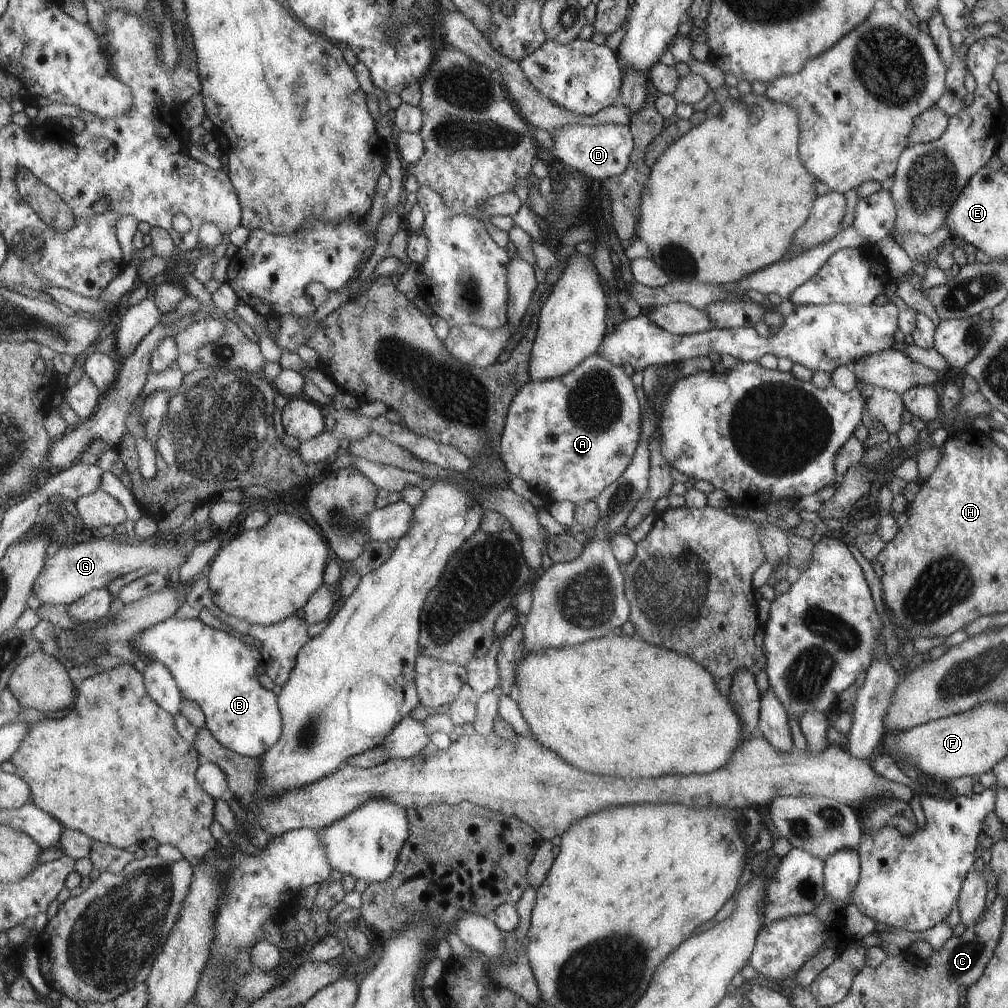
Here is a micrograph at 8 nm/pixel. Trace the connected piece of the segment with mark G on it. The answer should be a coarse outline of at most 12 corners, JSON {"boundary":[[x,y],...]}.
{"boundary":[[100,538],[47,556],[34,592],[71,605],[138,568],[186,560],[181,541]]}

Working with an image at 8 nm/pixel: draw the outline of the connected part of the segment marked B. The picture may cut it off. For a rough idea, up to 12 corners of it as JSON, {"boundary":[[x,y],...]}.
{"boundary":[[172,615],[131,640],[167,666],[222,746],[260,758],[283,730],[251,646]]}

